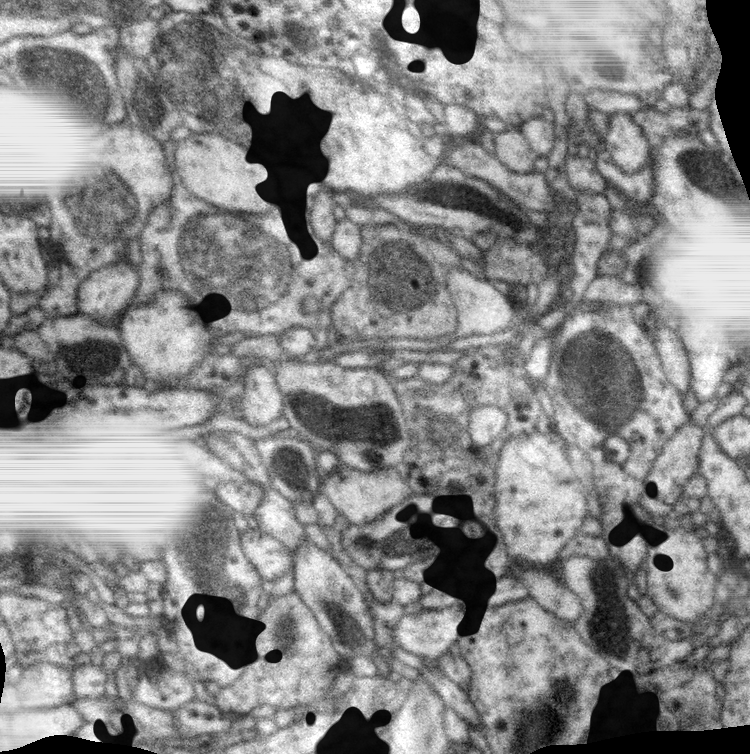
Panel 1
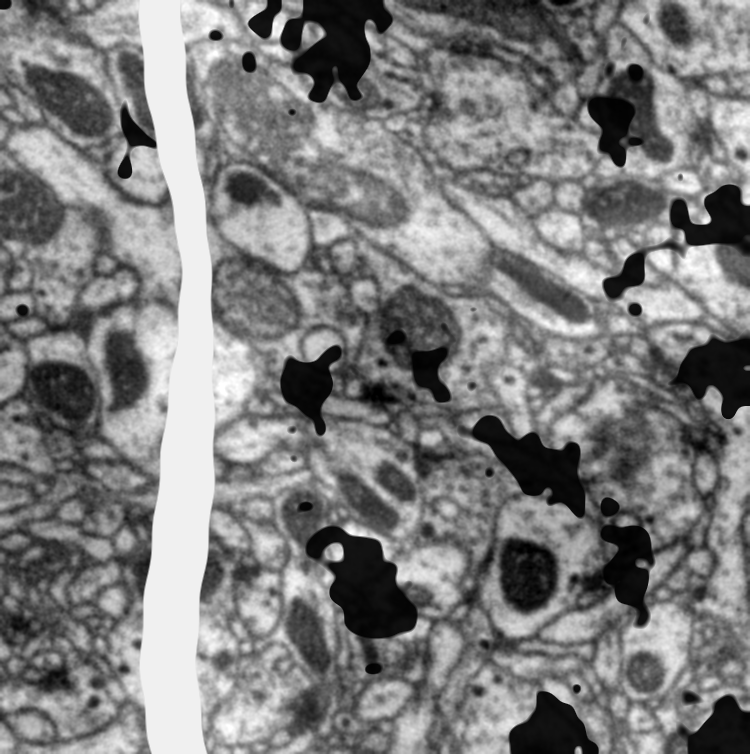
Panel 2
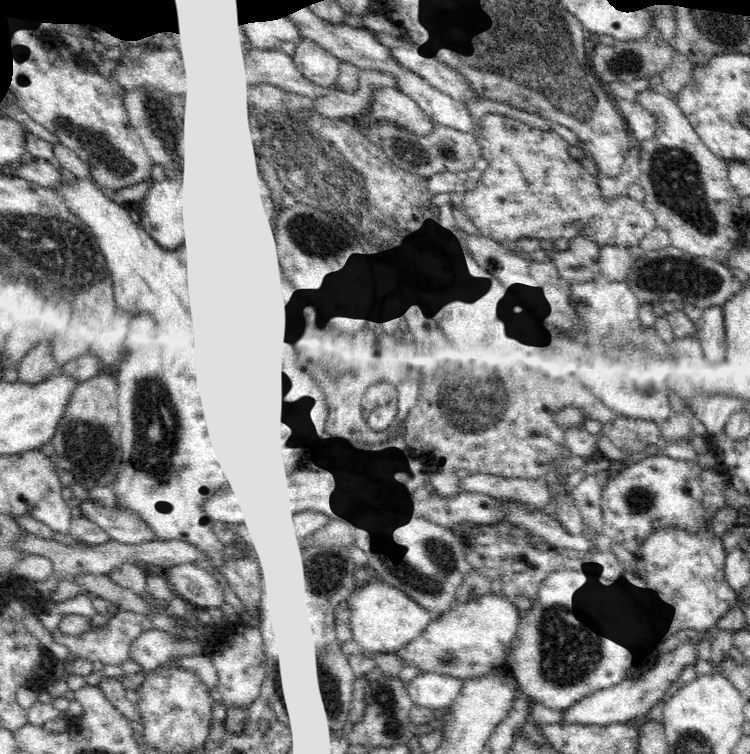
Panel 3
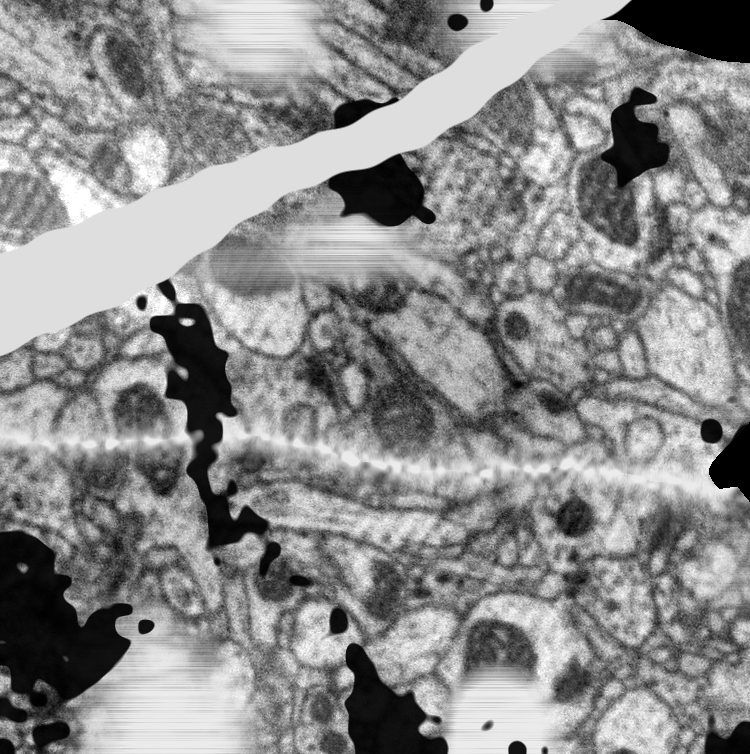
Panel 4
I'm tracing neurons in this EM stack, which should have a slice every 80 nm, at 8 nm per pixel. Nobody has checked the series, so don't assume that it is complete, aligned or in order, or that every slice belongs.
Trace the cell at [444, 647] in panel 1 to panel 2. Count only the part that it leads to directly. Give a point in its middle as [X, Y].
[385, 699]

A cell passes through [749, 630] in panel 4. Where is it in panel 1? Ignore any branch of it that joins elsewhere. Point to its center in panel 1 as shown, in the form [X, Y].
[737, 438]

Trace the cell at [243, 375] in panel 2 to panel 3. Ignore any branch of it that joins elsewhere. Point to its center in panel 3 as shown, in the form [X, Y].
[186, 428]

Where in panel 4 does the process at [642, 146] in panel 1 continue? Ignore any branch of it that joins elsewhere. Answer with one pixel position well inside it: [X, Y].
[635, 367]

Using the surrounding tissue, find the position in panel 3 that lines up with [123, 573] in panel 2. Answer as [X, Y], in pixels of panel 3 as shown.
[149, 624]

